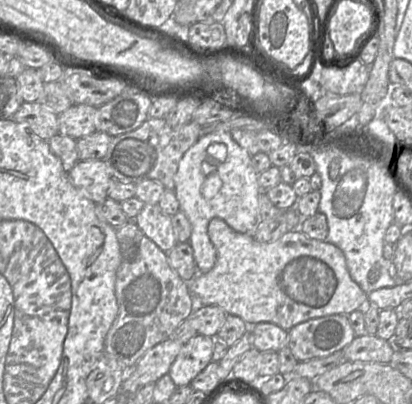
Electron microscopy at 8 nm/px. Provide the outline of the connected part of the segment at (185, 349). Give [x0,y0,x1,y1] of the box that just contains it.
[168,334,215,387]

